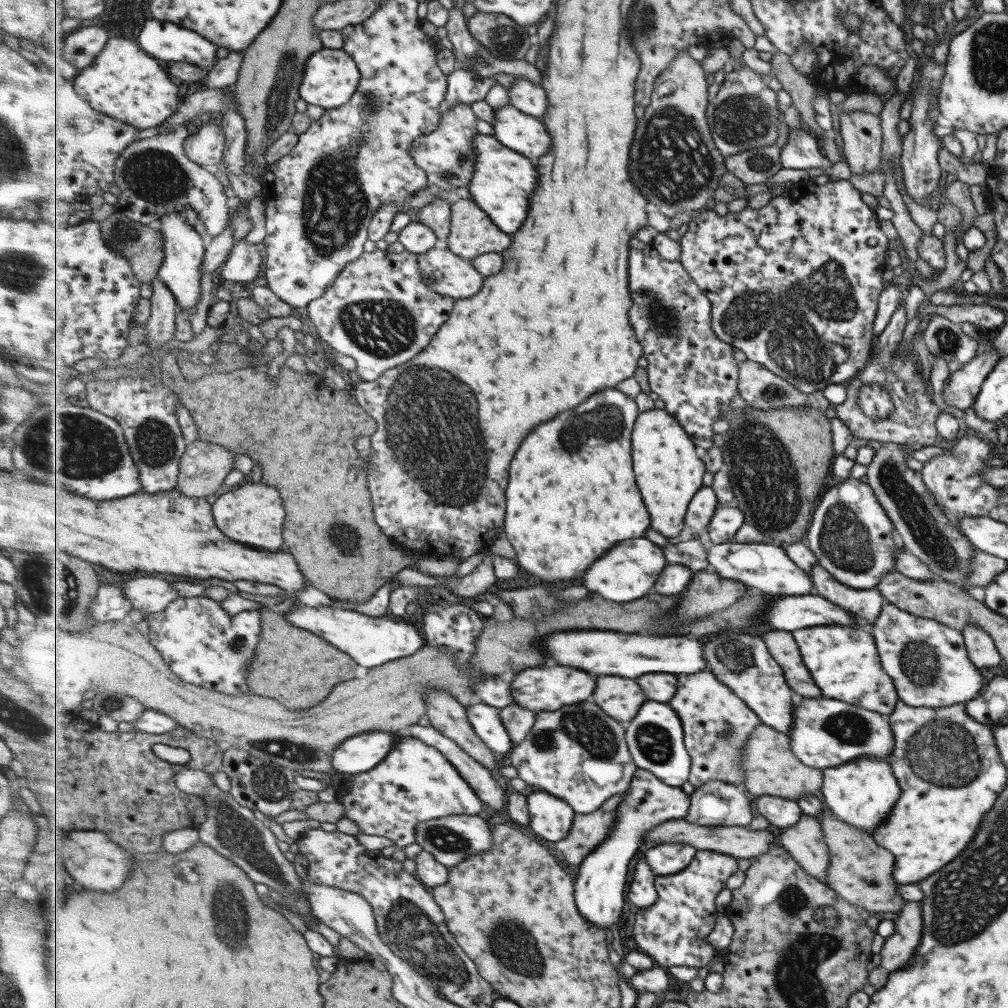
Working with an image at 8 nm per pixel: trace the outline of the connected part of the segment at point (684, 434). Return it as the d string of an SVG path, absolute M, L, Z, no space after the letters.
M665 409L642 412L635 420L635 424L633 431L633 458L637 468L635 480L641 484L641 494L645 496L645 504L653 516L653 528L667 538L679 536L686 522L689 505L697 491L704 485L705 473L708 471L702 459L702 452L676 416Z

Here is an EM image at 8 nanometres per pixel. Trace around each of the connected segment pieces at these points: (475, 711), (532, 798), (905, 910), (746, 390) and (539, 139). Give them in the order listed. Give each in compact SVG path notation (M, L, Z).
M477 702L467 708L467 711L475 733L493 749L493 752L505 754L515 748L516 745L507 731L507 726L501 719L500 708Z
M535 791L528 795L530 826L539 836L551 842L559 842L571 832L576 810L561 797L547 791Z
M904 901L894 919L894 931L883 941L879 951L880 966L893 972L901 968L912 957L921 938L920 903Z
M745 359L740 362L739 395L751 407L761 410L785 407L813 407L811 396L797 389L764 364Z
M510 104L497 109L494 136L508 148L532 160L553 151L553 137L542 122Z

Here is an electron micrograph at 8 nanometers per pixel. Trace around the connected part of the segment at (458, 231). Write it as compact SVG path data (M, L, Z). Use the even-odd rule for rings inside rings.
M471 199L452 200L452 228L449 242L446 242L446 248L450 249L457 256L467 260L476 259L485 253L503 253L513 242L513 238L506 232L503 232L493 221L492 217L481 208L479 204Z

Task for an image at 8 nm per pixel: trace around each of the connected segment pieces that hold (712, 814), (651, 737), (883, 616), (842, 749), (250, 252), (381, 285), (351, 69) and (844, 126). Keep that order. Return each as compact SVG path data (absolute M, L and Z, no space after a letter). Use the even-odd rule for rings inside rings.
M710 780L691 794L692 808L685 819L708 827L749 826L751 796L729 781Z
M647 702L641 707L638 716L626 725L626 739L632 751L633 760L639 769L651 771L665 784L683 786L692 772L692 756L684 741L684 724L670 703Z
M887 604L887 606L882 607L877 619L874 621L874 624L870 626L868 631L869 630L873 632L873 634L871 634L873 640L877 640L876 648L877 655L879 656L879 665L881 665L883 672L885 672L885 674L892 680L898 700L902 700L905 704L908 704L912 707L939 708L949 706L950 704L965 703L968 700L977 698L980 695L979 690L981 690L981 686L983 684L982 676L979 671L977 671L977 668L973 667L971 661L969 661L967 653L965 653L966 649L962 639L962 634L958 631L955 631L949 627L945 627L945 625L937 621L909 615L909 613L901 611L900 608L897 608L891 604Z
M798 698L794 708L795 726L789 733L792 751L813 768L836 767L857 757L879 757L885 762L894 738L887 716L845 701L831 698Z
M237 243L227 263L220 270L222 278L235 282L251 282L255 280L265 265L264 251L257 244Z
M384 248L374 252L365 252L361 258L349 263L336 282L325 291L320 299L314 300L308 307L308 316L313 322L310 329L319 335L323 345L337 354L351 356L356 362L356 372L361 381L374 381L392 368L413 360L423 352L439 332L439 328L448 322L456 306L456 300L435 292L423 279L420 271L420 255L403 251L390 254Z
M323 48L316 52L307 62L304 79L300 86L301 99L308 104L322 107L323 109L337 109L344 107L356 93L360 86L362 72L356 60L344 48Z
M853 110L839 114L841 154L851 174L882 171L880 164L881 128L879 116Z

